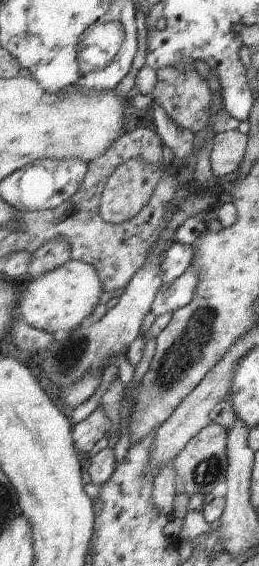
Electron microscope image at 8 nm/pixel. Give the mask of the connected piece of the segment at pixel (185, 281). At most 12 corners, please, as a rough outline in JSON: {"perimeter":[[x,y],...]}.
{"perimeter":[[190,269],[159,288],[151,312],[155,317],[187,306],[197,280]]}

